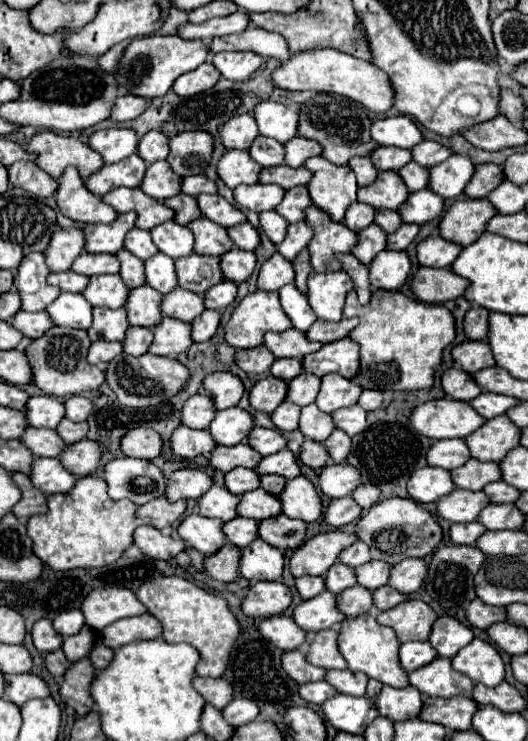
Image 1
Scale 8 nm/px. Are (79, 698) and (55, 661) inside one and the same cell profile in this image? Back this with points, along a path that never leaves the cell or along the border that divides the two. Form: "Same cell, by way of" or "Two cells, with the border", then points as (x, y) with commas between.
Two cells, with the border (58, 682), (60, 681), (61, 677), (63, 677), (63, 675), (66, 673), (66, 670), (70, 668), (71, 663)

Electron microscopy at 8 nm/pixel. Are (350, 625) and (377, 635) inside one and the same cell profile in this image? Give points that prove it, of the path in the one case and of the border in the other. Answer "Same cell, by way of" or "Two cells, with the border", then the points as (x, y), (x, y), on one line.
Same cell, by way of (363, 633)

